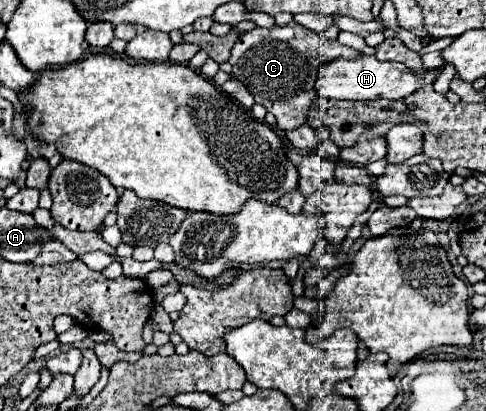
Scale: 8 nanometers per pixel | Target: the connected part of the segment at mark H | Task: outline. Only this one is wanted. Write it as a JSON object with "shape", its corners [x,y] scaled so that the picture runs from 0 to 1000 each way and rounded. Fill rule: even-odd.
{"shape":[[[735,136],[726,146],[681,146],[677,156],[660,161],[656,195],[652,195],[652,224],[669,238],[693,238],[693,243],[735,243],[735,248],[759,248],[780,238],[800,243],[829,243],[833,234],[850,229],[870,204],[891,204],[899,195],[903,170],[879,170],[870,185],[854,185],[842,175],[837,161],[821,151],[784,151],[772,136]]]}

